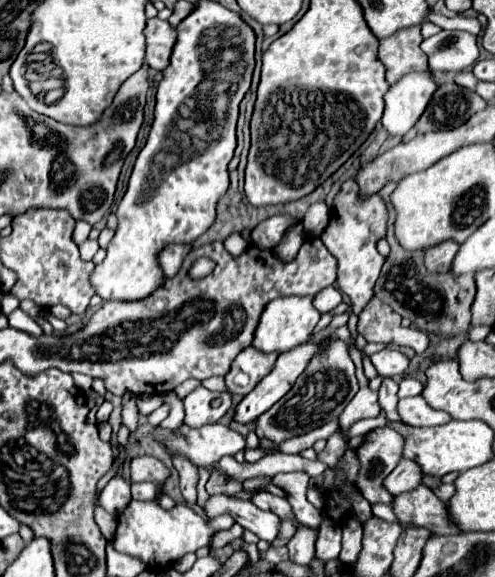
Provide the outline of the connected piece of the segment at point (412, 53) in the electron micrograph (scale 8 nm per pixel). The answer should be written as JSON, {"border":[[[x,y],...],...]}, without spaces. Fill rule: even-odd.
{"border":[[[420,26],[398,30],[398,34],[380,40],[378,56],[386,66],[386,80],[390,84],[396,84],[408,72],[420,72],[428,68],[428,58],[420,50],[422,40]]]}

